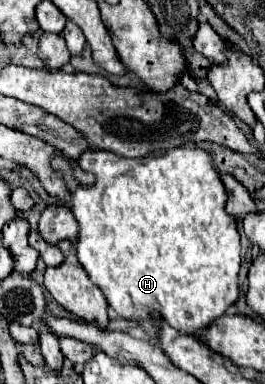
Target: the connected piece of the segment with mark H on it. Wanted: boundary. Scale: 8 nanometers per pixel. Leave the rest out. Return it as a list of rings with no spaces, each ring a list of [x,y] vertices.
[[[177,147],[135,159],[87,151],[81,157],[81,169],[95,175],[95,183],[89,187],[79,185],[72,163],[61,153],[51,157],[51,169],[63,177],[71,193],[69,207],[79,221],[79,237],[75,241],[77,259],[89,271],[89,279],[105,293],[107,303],[117,315],[149,327],[149,313],[157,311],[181,333],[193,335],[237,301],[237,273],[241,267],[239,231],[237,221],[225,213],[227,191],[209,151],[201,147]]]

